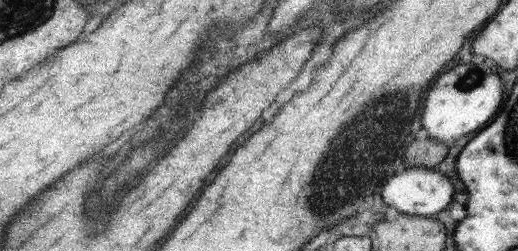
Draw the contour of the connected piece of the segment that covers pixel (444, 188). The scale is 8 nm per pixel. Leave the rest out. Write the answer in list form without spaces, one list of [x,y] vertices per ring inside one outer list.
[[[417,165],[399,169],[382,188],[382,199],[396,208],[399,213],[435,217],[438,212],[443,212],[455,201],[455,184],[453,180],[439,172],[435,167]]]

